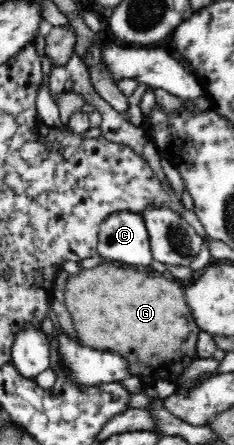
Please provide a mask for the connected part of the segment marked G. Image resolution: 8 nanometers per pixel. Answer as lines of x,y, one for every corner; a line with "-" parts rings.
106,262
90,269
82,268
78,273
70,274
67,279
65,292
63,292
65,304
71,313
71,318
77,331
77,337
82,344
88,345
88,347
94,347
94,349
112,349
112,351
120,352
120,355
122,355
124,360
128,362
128,366
130,366
130,376
136,375
136,377
139,377
147,386
157,381
176,383
178,376
183,372
184,368
188,367
194,359
198,359
196,341
201,329
195,322
192,311
188,309
188,303
186,303
186,299
184,299
184,291
182,291
182,287
180,287
182,283
172,283
172,281
168,281
168,277
149,277
148,275
144,275
144,273
146,272
143,270
125,269
111,263
106,264

